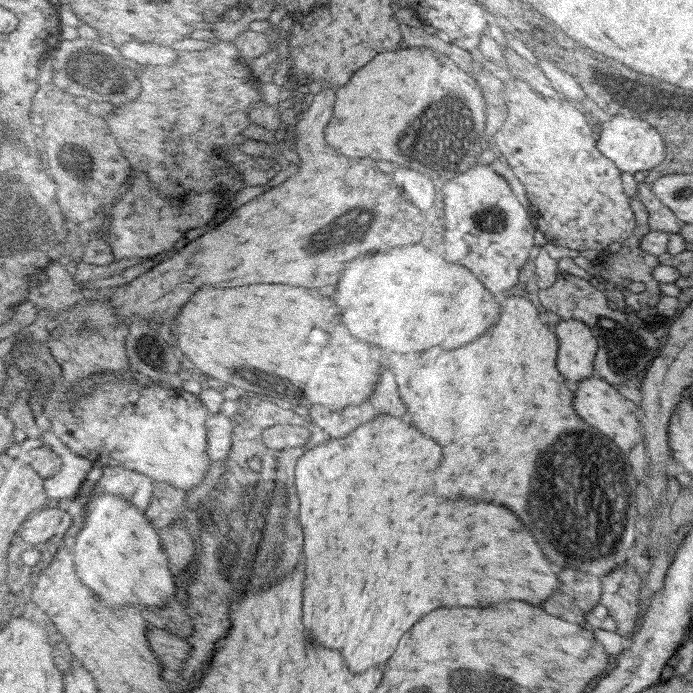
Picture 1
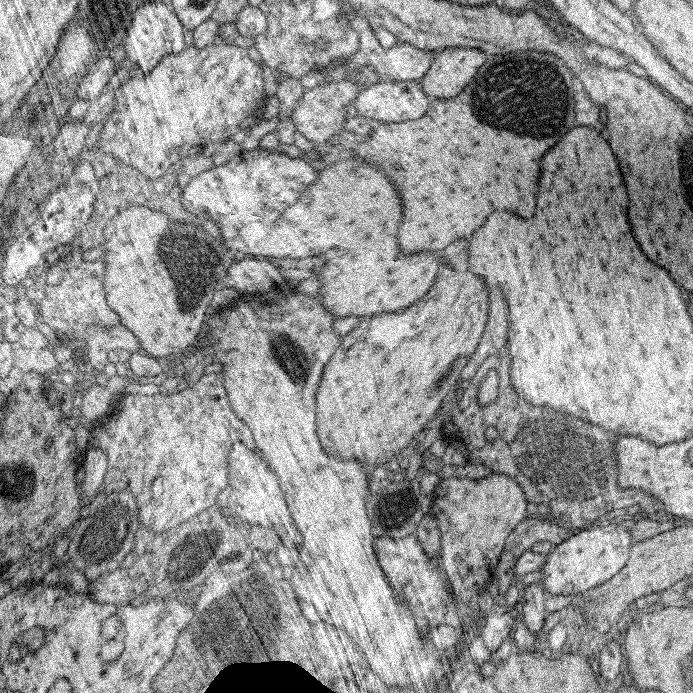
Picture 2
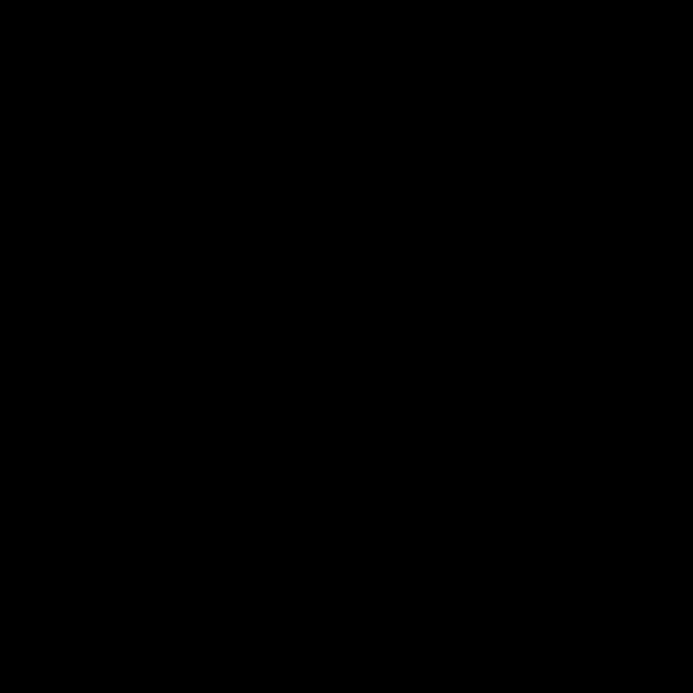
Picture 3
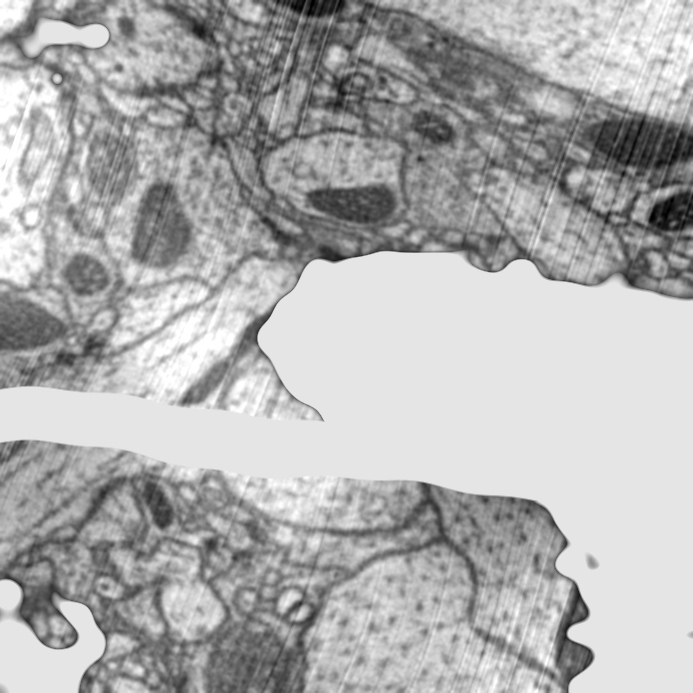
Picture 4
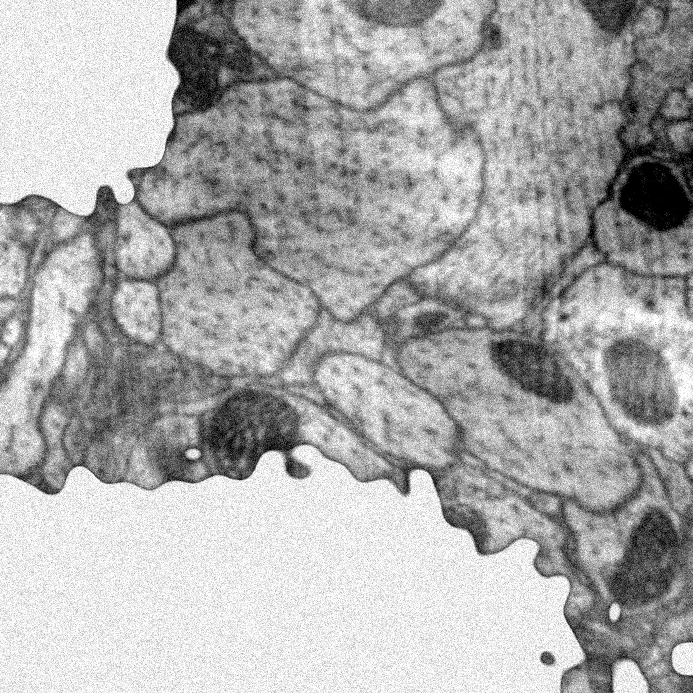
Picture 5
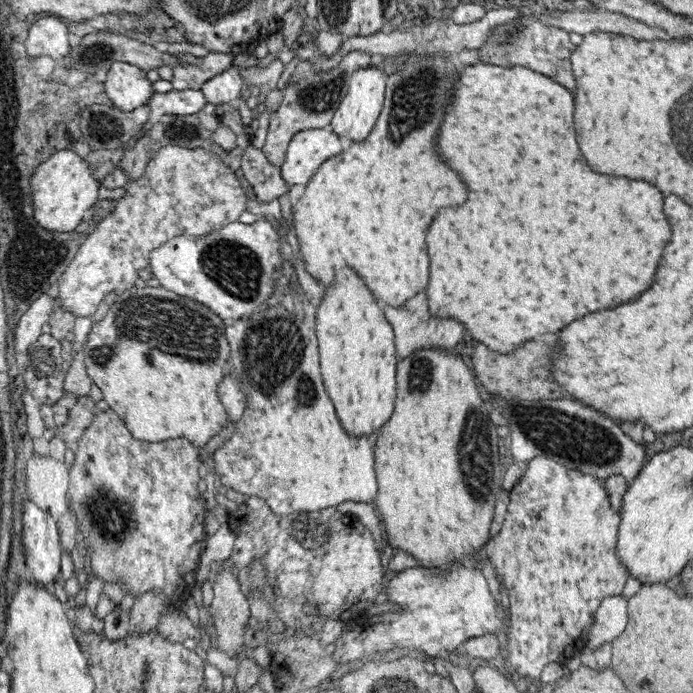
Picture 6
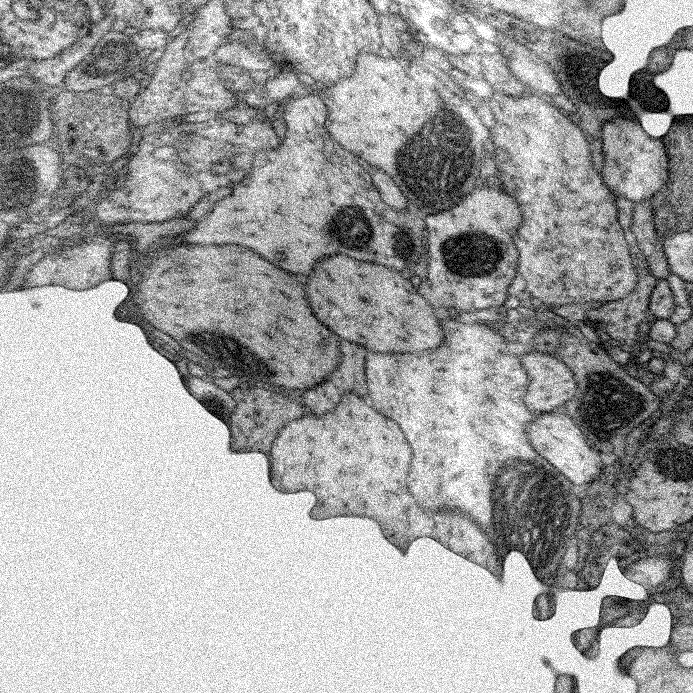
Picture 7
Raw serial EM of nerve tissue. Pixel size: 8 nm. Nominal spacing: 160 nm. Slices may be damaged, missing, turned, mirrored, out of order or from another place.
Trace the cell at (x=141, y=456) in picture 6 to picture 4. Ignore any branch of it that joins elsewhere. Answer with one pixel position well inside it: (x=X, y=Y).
(x=315, y=118)

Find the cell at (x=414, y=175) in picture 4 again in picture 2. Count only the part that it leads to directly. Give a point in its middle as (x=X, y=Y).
(x=130, y=184)

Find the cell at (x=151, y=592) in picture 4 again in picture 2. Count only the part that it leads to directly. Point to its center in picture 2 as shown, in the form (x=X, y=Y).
(x=525, y=534)

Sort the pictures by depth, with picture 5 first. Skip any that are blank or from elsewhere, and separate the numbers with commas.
5, 6, 7, 1, 2, 4

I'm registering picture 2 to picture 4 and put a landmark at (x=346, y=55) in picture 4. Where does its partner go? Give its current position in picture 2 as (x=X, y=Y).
(x=32, y=253)

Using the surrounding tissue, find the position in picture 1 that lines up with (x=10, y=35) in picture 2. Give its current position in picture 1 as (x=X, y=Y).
(x=616, y=19)

